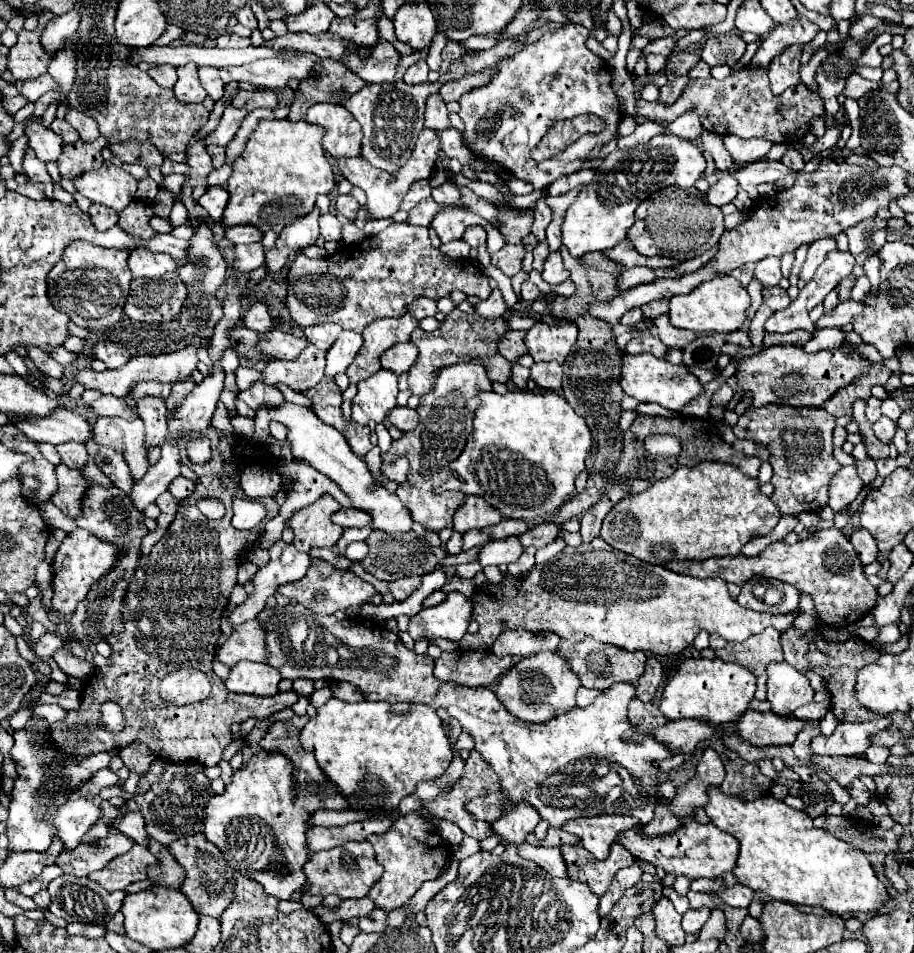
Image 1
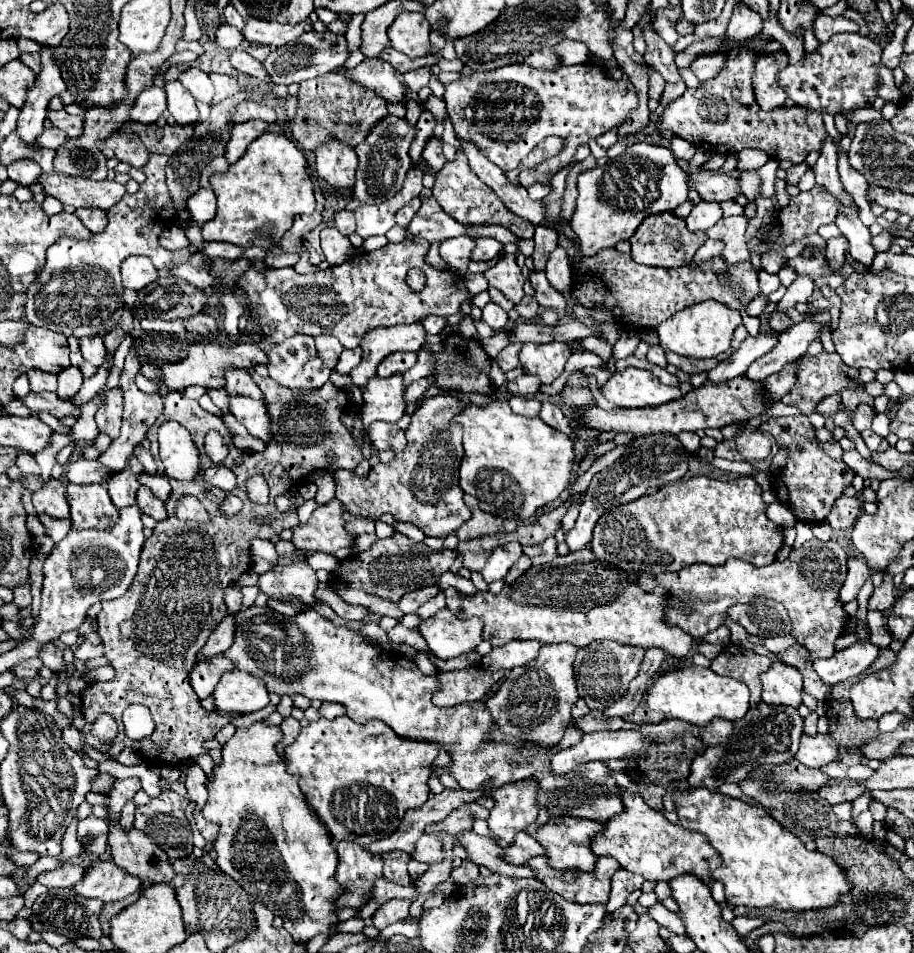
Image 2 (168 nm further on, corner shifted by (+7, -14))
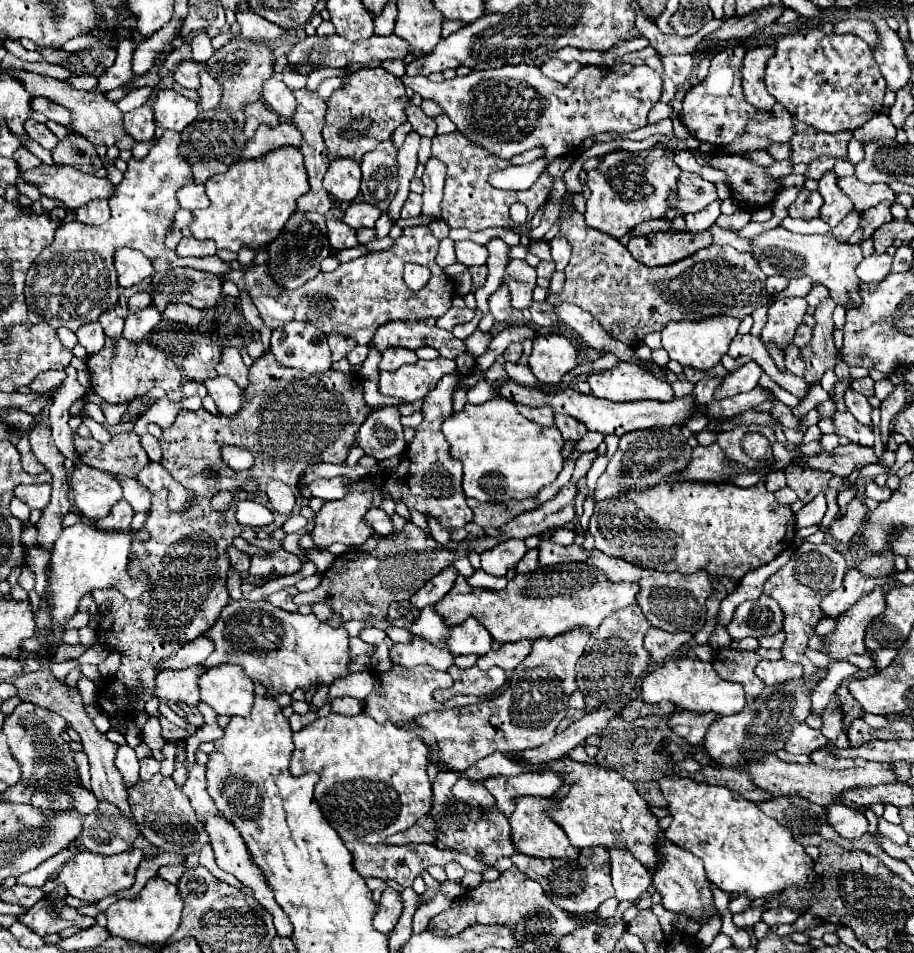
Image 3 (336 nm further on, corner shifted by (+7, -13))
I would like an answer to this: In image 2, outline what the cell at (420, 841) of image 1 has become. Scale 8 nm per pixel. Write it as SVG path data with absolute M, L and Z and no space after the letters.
M393 850L393 852L385 852L381 856L383 856L383 862L385 862L383 876L387 880L397 882L397 884L403 884L403 886L411 884L409 874L407 874L407 864L409 864L409 854L407 852Z

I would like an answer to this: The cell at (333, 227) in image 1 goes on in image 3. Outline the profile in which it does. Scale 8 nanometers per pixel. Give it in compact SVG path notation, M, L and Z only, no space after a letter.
M329 219L327 221L327 239L331 243L333 251L341 251L341 249L351 249L355 245L359 245L355 231L349 229L343 221L339 219Z

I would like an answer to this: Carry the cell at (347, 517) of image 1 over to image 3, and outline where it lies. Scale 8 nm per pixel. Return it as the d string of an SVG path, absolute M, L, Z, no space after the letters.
M369 509L365 513L365 519L363 519L377 535L389 535L393 531L393 523L389 519L389 515L381 509Z

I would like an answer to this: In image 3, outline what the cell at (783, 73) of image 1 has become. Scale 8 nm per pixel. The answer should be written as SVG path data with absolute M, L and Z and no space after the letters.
M775 47L749 49L743 61L743 93L753 107L763 111L771 111L775 105L775 97L769 95L763 81L767 61L773 57L773 53Z

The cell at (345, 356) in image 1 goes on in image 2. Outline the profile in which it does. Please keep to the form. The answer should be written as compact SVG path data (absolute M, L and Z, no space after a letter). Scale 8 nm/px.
M355 348L355 350L343 350L335 370L341 372L341 374L349 374L359 362L361 362L361 350L359 348Z

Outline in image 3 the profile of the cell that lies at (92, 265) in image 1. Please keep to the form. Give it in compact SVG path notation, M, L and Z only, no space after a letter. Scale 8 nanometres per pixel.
M165 129L159 143L149 151L145 159L129 159L129 169L123 175L123 181L117 185L117 195L109 199L111 217L107 219L107 223L91 227L73 221L57 229L53 243L33 261L27 271L25 299L31 325L47 323L55 329L67 327L71 331L77 331L79 325L95 323L99 321L101 313L115 309L119 301L119 283L113 257L121 247L141 251L152 261L155 271L191 267L199 271L223 273L231 269L229 263L225 263L217 255L203 259L179 257L165 245L165 235L173 225L173 215L179 211L177 191L193 183L189 163L185 163L177 153L179 143L179 133Z

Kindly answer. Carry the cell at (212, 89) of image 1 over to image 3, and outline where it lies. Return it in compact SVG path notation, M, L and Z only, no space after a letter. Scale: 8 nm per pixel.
M183 61L179 63L179 67L175 69L175 81L185 87L185 89L199 89L201 87L201 79L199 79L199 67L193 61Z

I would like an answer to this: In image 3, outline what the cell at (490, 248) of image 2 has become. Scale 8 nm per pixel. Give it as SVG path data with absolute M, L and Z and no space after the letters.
M495 237L495 239L491 239L485 247L487 247L487 251L489 251L489 259L487 259L489 277L486 278L485 285L475 291L475 299L477 299L477 309L475 309L475 313L481 313L483 317L489 313L489 297L491 297L501 285L505 273L505 265L509 263L509 259L507 259L507 249L509 249L509 245L507 245L503 239Z

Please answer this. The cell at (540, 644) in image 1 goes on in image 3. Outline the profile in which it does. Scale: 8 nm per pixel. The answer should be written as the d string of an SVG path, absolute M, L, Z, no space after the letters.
M515 641L515 643L509 643L509 645L501 645L499 649L495 651L489 651L487 655L479 657L477 659L477 667L487 671L491 667L501 667L505 671L513 671L531 651L531 641Z

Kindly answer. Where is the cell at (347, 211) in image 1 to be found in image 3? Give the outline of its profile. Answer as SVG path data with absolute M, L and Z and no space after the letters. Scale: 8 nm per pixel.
M349 203L343 223L349 225L351 229L361 229L361 227L375 227L375 221L379 219L381 211L375 205L369 203Z

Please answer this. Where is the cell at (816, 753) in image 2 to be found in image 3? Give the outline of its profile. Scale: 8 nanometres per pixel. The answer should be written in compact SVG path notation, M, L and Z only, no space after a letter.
M801 723L801 725L793 727L789 741L785 743L785 751L811 755L813 751L817 751L823 745L827 745L827 737L819 729L811 729L807 723Z

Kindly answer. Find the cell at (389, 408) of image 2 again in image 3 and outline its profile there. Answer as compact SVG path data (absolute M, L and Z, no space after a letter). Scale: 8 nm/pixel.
M437 357L433 361L419 361L415 365L403 365L397 371L381 371L379 393L397 397L403 403L415 403L425 393L435 389L437 381L455 371L455 361Z

